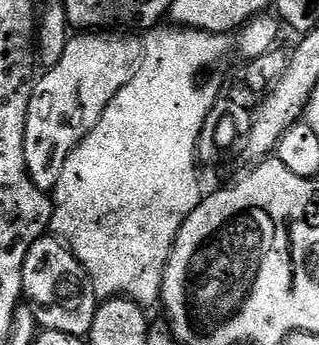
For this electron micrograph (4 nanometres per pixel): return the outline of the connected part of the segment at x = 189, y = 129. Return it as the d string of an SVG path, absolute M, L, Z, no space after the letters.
M157 26L143 37L143 56L140 64L136 68L136 73L122 86L113 96L113 100L105 108L101 120L84 138L73 152L66 158L65 165L62 166L61 177L58 178L54 189L54 207L52 209L51 231L65 242L68 248L76 256L78 262L89 275L90 282L93 283L94 294L100 302L110 300L114 296L126 296L136 304L151 306L161 303L160 291L164 281L164 271L168 265L168 259L172 253L172 244L176 241L176 236L182 230L186 218L199 206L202 199L200 192L200 172L196 169L198 165L198 149L200 146L200 135L204 129L206 118L211 114L213 108L218 103L216 88L212 84L200 84L200 75L207 68L215 66L219 60L224 60L228 56L228 51L233 51L232 44L227 35L218 32L204 32L201 28L186 28L183 26L171 26L164 28Z

